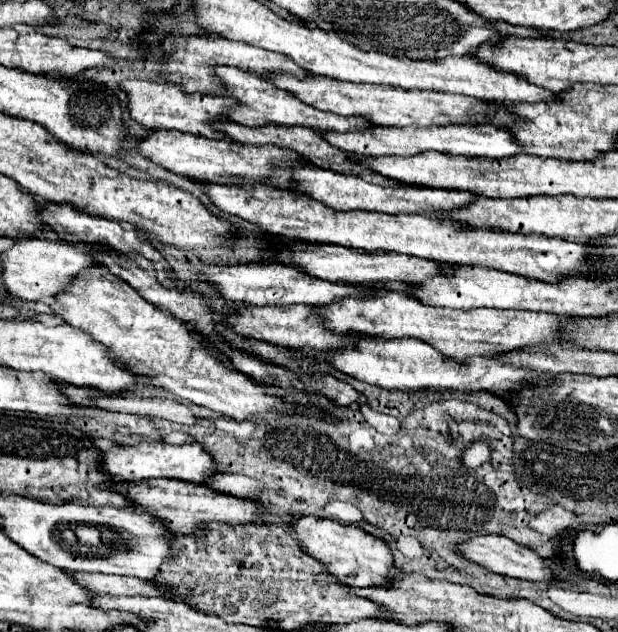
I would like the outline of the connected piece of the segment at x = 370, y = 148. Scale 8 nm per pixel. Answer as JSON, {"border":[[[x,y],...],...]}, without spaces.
{"border":[[[455,124],[455,126],[431,126],[431,128],[417,128],[417,126],[369,126],[363,130],[351,132],[333,132],[333,130],[319,130],[321,136],[331,144],[339,146],[339,150],[347,150],[359,156],[387,156],[387,154],[421,154],[421,152],[441,152],[451,156],[469,156],[469,158],[505,158],[523,148],[511,140],[511,134],[503,128],[493,124]]]}

